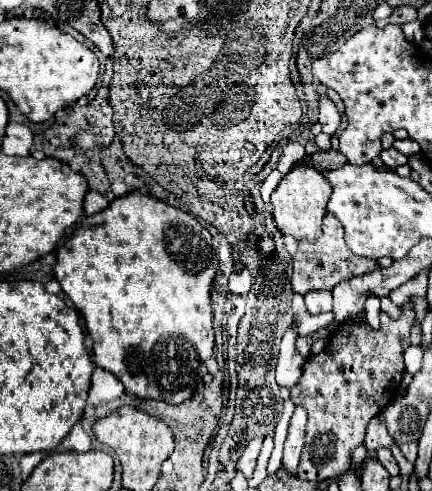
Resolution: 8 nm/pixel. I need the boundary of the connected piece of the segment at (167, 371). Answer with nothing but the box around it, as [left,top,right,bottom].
[54,193,220,403]

